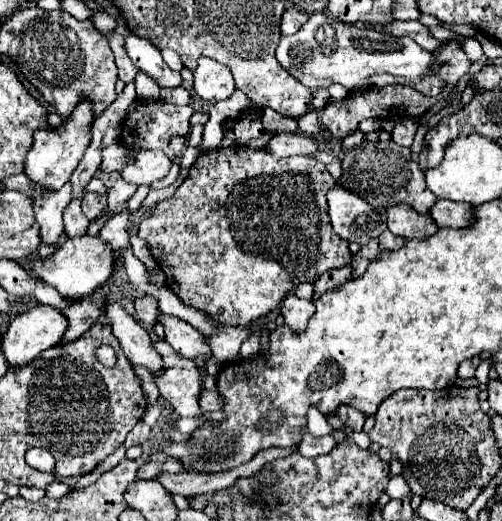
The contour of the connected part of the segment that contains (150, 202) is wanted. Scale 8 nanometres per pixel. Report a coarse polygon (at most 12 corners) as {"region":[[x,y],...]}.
{"region":[[180,170],[175,183],[161,190],[151,189],[141,207],[155,206],[170,198],[187,177]]}

